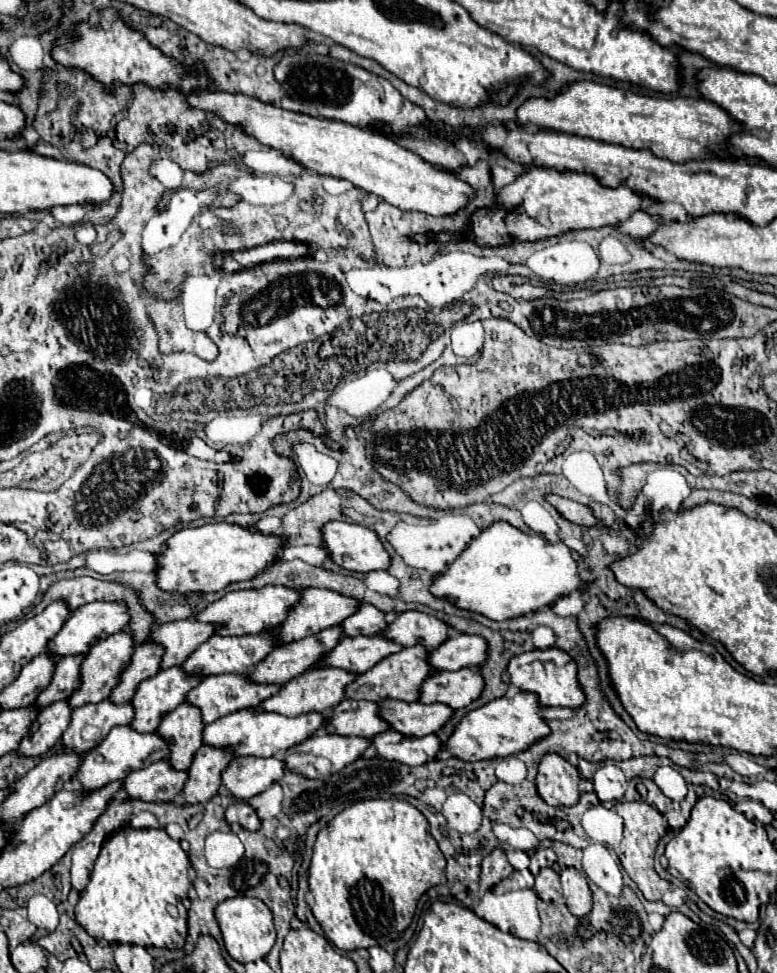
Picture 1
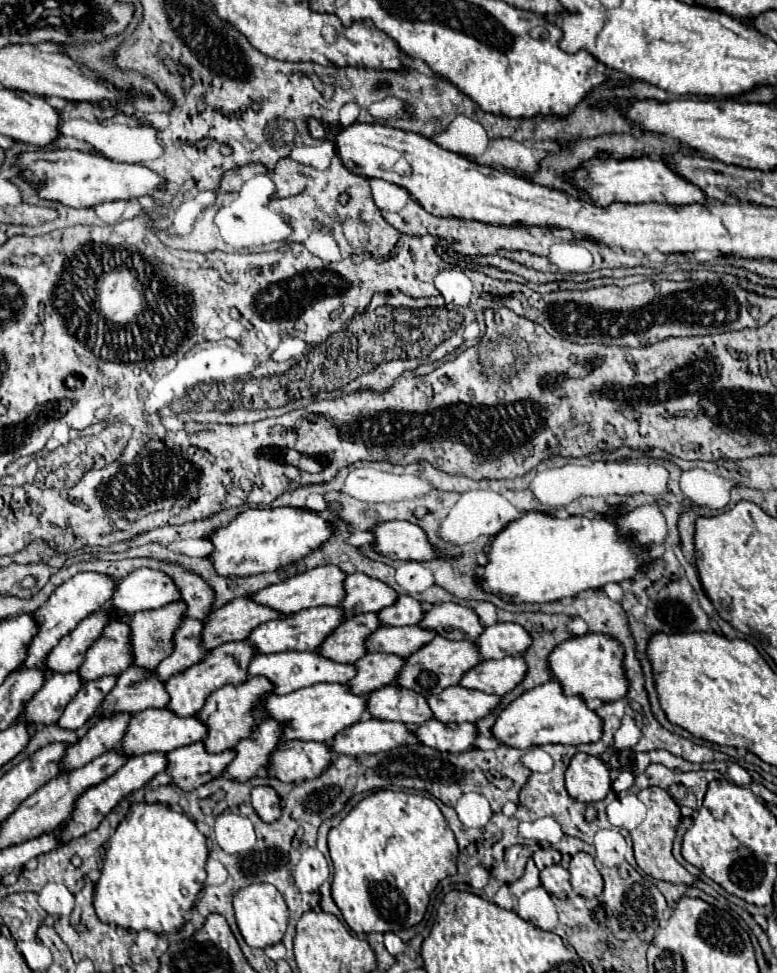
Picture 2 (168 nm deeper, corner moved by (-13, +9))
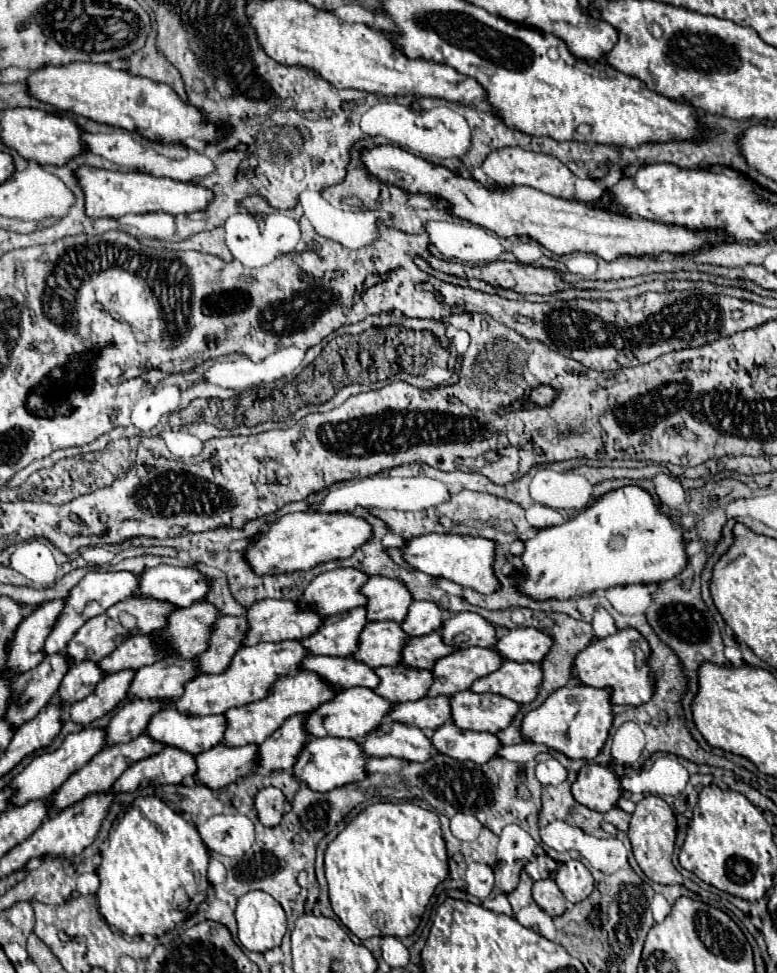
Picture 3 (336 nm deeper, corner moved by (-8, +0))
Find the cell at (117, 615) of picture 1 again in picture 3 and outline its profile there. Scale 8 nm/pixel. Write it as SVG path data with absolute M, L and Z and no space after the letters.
M157 566L149 568L139 576L139 586L135 594L143 598L157 598L159 602L173 602L173 606L191 606L203 598L209 582L199 570Z

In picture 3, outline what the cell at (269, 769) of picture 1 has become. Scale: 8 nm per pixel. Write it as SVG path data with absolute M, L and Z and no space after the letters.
M311 738L301 748L295 760L293 776L315 792L329 792L333 788L359 782L365 778L361 744L357 740L345 740L345 738Z

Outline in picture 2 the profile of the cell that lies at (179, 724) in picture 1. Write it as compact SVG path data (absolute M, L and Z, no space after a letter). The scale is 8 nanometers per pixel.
M262 675L250 677L250 681L246 681L246 685L238 685L238 689L234 689L234 685L226 685L226 689L218 689L218 693L212 693L210 701L206 701L206 709L198 713L198 719L208 719L208 725L210 725L210 733L204 741L206 749L210 749L210 753L222 753L226 749L236 747L238 741L250 737L252 731L264 719L268 719L268 713L260 709L260 705L272 693L274 693L274 685Z

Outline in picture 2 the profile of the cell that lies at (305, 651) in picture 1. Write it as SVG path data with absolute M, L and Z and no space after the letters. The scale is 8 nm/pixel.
M360 613L356 617L350 617L342 623L342 629L338 629L338 633L332 633L326 639L326 645L316 651L322 653L322 657L330 657L338 663L356 663L368 653L366 639L380 625L382 623L378 613Z

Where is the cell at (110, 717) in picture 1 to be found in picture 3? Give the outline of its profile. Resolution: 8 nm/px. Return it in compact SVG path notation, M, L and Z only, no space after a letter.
M163 658L135 672L129 698L161 698L161 702L173 704L183 694L183 684L195 676L195 660Z

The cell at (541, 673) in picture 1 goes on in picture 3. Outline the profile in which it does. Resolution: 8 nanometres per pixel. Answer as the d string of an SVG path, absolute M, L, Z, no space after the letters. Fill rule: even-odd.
M633 628L617 630L615 634L611 634L603 640L595 640L585 650L577 652L577 656L573 660L571 674L575 680L579 680L585 686L611 688L613 690L611 692L613 704L639 706L639 704L649 702L653 696L651 676L649 676L649 666L647 666L647 654L649 654L649 646L637 630L633 630ZM637 642L641 642L641 664L637 662L637 656L635 656L635 644Z

